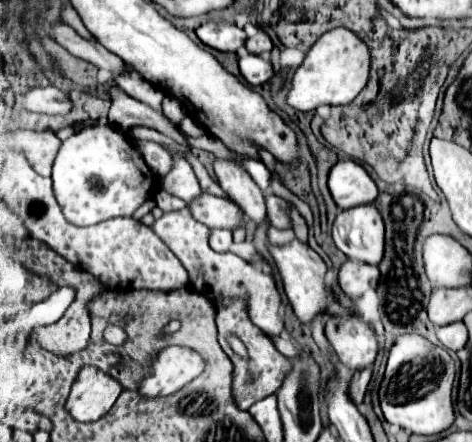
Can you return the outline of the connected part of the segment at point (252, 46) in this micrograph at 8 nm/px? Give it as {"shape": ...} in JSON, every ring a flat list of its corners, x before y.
{"shape":[[258,31,254,37,250,37,246,41,246,49,254,55,262,55,262,53,268,53,272,49,272,41,270,41,266,31]]}

